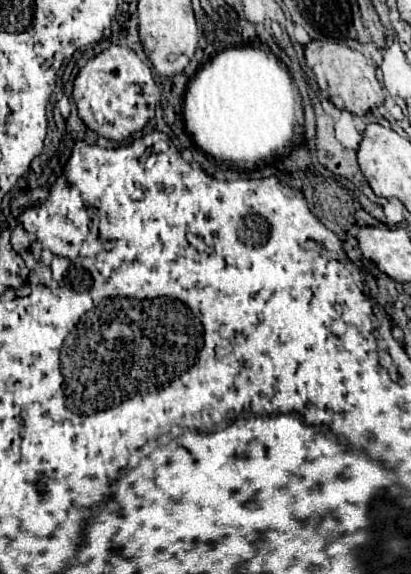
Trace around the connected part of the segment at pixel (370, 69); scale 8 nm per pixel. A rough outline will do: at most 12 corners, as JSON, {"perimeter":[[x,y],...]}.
{"perimeter":[[309,41],[305,63],[339,107],[383,103],[375,65],[343,43]]}

